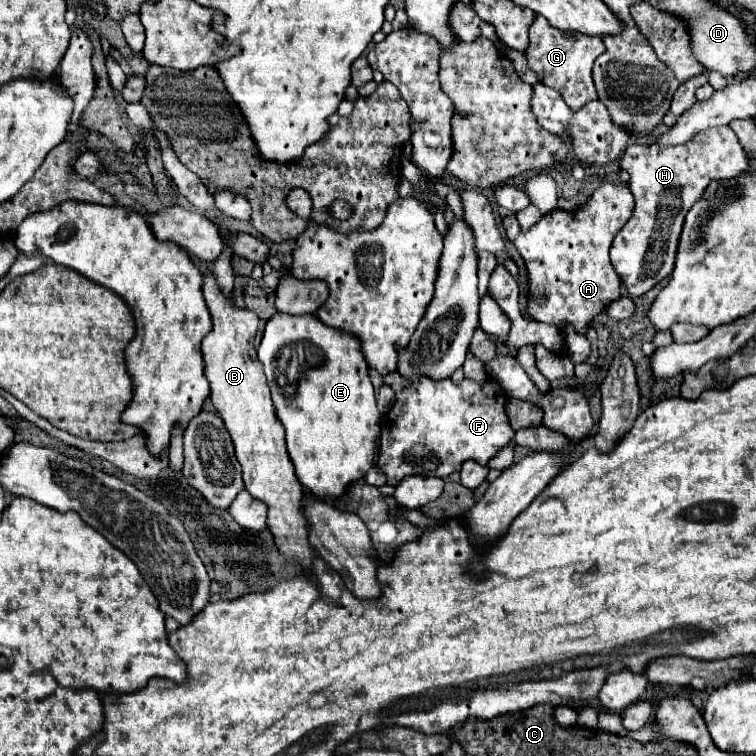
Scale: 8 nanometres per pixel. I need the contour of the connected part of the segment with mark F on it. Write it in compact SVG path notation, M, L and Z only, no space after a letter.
M397 372L387 374L383 380L397 396L393 408L383 418L377 462L391 486L397 486L409 474L445 478L459 472L465 460L487 464L499 450L509 446L515 434L505 414L505 390L491 378L485 386L473 380L463 380L459 386L451 380L433 382L431 378L411 382Z

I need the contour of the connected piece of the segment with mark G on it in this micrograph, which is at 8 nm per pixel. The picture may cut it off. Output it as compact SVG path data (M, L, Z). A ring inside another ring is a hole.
M537 16L533 26L529 28L529 40L531 40L529 48L525 50L529 68L537 72L539 80L545 86L555 88L573 112L581 110L587 102L597 100L595 84L591 78L591 68L593 68L593 62L597 60L597 56L605 52L605 44L603 44L601 36L583 36L583 34L561 32L561 30L549 26L549 22L545 18Z

